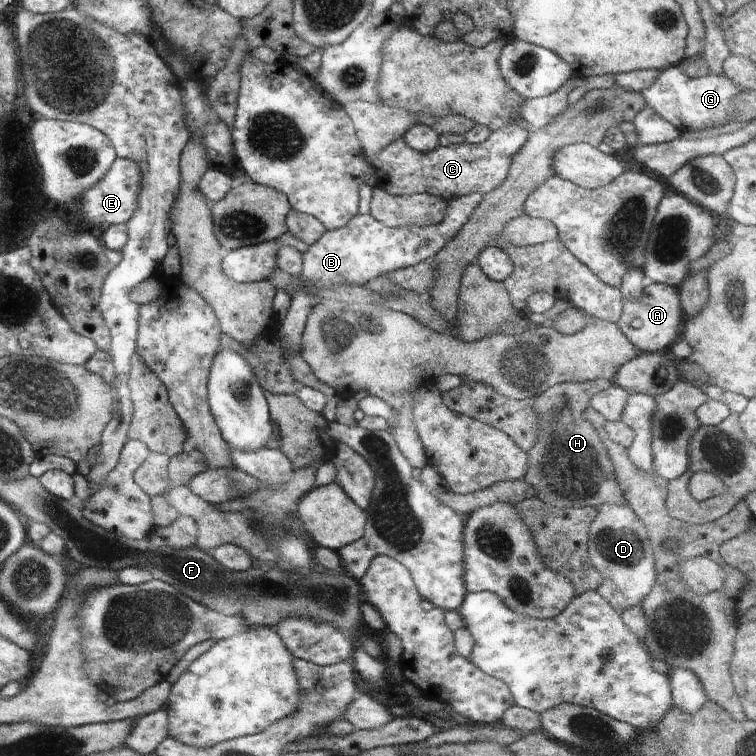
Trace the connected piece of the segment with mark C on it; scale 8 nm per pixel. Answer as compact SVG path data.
M516 121L512 126L506 124L498 130L491 131L490 136L480 144L470 144L465 141L448 146L439 145L432 152L423 154L418 150L412 150L400 136L380 150L376 160L372 162L376 170L375 186L389 191L392 195L437 194L448 202L453 197L464 196L470 192L486 194L496 186L500 186L508 176L510 162L526 144L529 129L524 121Z

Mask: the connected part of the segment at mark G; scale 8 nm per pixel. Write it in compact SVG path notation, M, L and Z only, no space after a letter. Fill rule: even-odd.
M670 66L658 75L652 86L641 92L645 106L650 106L656 114L664 117L680 133L702 130L716 126L720 122L732 122L742 114L738 104L740 94L746 89L730 80L724 73L708 73L699 77L687 76L684 70Z

